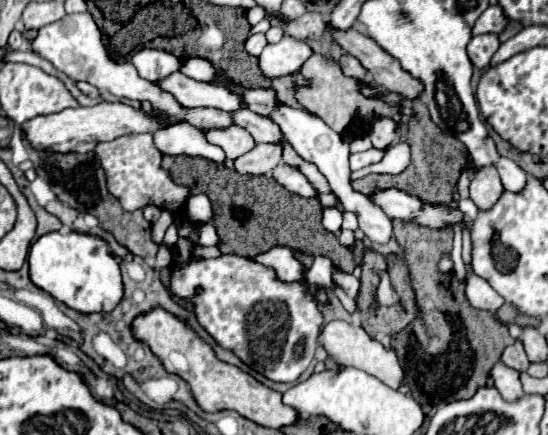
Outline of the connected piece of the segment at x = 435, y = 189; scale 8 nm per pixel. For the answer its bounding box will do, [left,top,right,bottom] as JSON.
[353,98,467,202]

